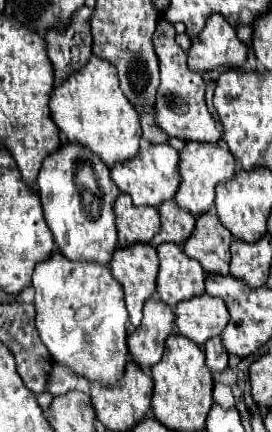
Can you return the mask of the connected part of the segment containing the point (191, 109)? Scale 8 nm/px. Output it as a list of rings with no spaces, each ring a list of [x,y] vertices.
[[[160,16],[160,22],[156,26],[154,34],[154,46],[160,60],[160,88],[158,88],[158,100],[156,100],[156,124],[166,130],[170,136],[176,136],[184,142],[206,142],[216,144],[222,140],[222,132],[216,130],[216,124],[206,108],[204,102],[204,80],[200,72],[192,72],[186,66],[186,52],[176,44],[174,40],[176,32],[174,26]]]

